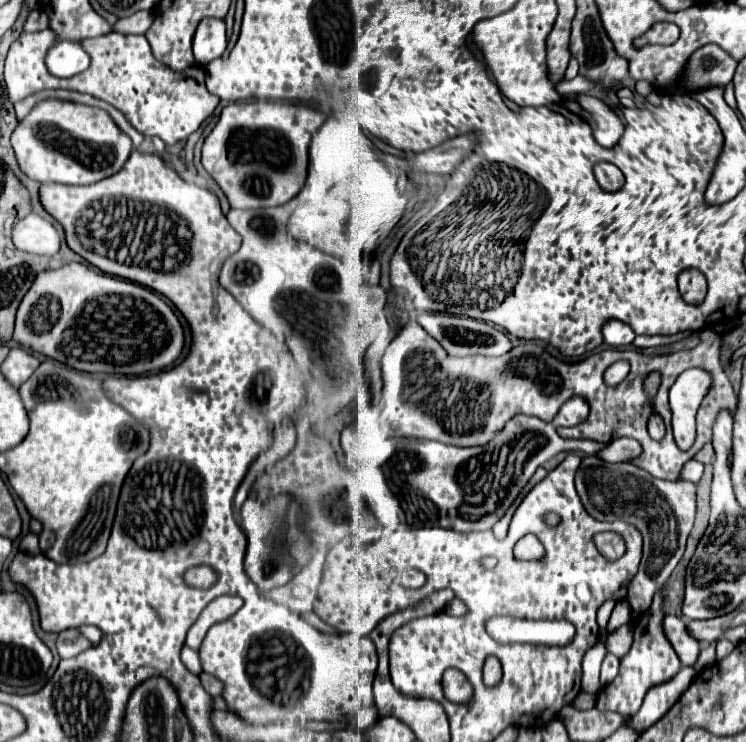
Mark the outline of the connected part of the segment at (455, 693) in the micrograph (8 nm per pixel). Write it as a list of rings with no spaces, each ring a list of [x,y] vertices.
[[[448,669],[444,673],[444,695],[452,703],[470,703],[472,701],[472,685],[458,669]]]

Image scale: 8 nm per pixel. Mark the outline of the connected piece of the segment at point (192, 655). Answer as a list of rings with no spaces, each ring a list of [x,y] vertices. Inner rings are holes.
[[[184,647],[182,649],[182,663],[184,667],[194,673],[194,675],[200,675],[202,673],[202,665],[200,665],[200,659],[198,659],[198,651],[190,649],[190,647]]]

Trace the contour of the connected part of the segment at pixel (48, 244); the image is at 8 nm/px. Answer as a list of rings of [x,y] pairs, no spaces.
[[[30,213],[12,227],[12,243],[24,253],[50,257],[60,249],[60,235],[50,219]]]

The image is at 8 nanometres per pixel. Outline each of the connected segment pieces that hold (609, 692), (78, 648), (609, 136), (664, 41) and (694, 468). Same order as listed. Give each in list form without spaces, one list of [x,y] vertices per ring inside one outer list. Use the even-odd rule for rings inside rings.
[[[656,595],[656,601],[648,609],[648,615],[640,617],[640,621],[634,623],[634,645],[632,645],[630,653],[626,657],[622,657],[618,677],[612,683],[608,683],[606,687],[602,687],[602,691],[598,693],[596,707],[600,711],[616,711],[616,713],[624,713],[624,717],[630,717],[640,709],[646,691],[654,685],[664,683],[664,673],[680,671],[680,659],[678,659],[676,651],[672,649],[672,645],[668,643],[668,639],[664,637],[662,619],[664,619],[662,601]]]
[[[66,629],[66,631],[58,633],[56,649],[58,649],[58,655],[62,659],[76,657],[78,653],[82,653],[82,651],[86,651],[90,647],[92,647],[92,643],[78,629]]]
[[[592,101],[590,111],[594,111],[594,117],[592,117],[590,125],[592,125],[592,135],[594,135],[596,143],[600,143],[602,147],[608,147],[608,149],[614,147],[624,133],[622,121],[602,101]]]
[[[656,23],[648,33],[646,39],[650,43],[660,43],[660,45],[668,45],[674,43],[678,37],[678,27],[674,23]]]
[[[692,459],[692,461],[688,461],[688,463],[682,467],[682,471],[680,471],[680,477],[678,477],[678,479],[698,483],[698,481],[700,481],[700,477],[702,477],[702,473],[704,473],[704,465]]]

